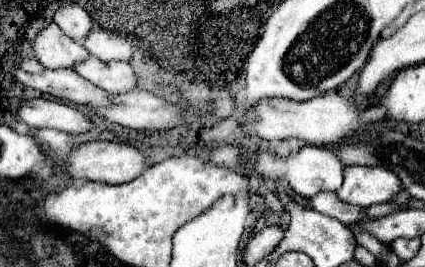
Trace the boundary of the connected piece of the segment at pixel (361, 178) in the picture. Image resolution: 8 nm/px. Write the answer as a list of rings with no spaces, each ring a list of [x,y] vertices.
[[[347,166],[343,186],[335,192],[341,202],[367,208],[371,204],[389,202],[401,188],[399,178],[381,166]]]

